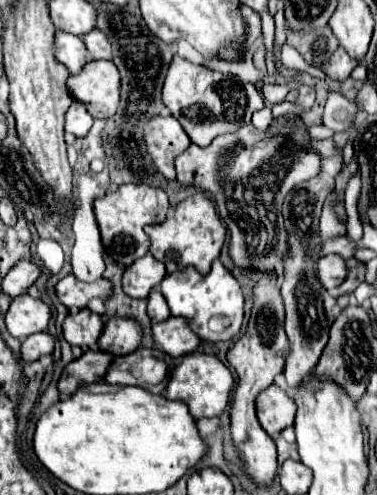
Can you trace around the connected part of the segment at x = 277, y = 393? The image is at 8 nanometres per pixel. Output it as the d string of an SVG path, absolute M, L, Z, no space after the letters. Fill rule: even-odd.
M273 383L257 395L257 417L261 427L269 435L275 435L285 427L293 425L295 401L287 395L285 389Z

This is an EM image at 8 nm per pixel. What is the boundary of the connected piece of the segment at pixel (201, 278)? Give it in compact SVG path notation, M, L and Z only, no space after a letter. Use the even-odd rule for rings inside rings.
M217 259L207 275L199 275L193 267L187 267L175 275L167 275L159 285L171 315L181 315L189 321L191 331L201 341L231 341L243 323L243 293L237 279Z

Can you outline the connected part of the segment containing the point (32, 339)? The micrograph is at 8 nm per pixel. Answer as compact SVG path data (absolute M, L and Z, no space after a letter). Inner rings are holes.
M35 333L29 335L23 343L21 343L21 359L25 363L37 361L41 355L49 355L53 351L53 337L49 333Z

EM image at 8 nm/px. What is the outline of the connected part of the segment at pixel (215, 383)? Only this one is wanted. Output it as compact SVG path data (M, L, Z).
M193 351L193 353L183 355L181 361L177 361L177 365L173 367L171 377L167 381L165 397L185 403L193 419L217 417L229 403L231 387L233 387L233 375L217 357Z

